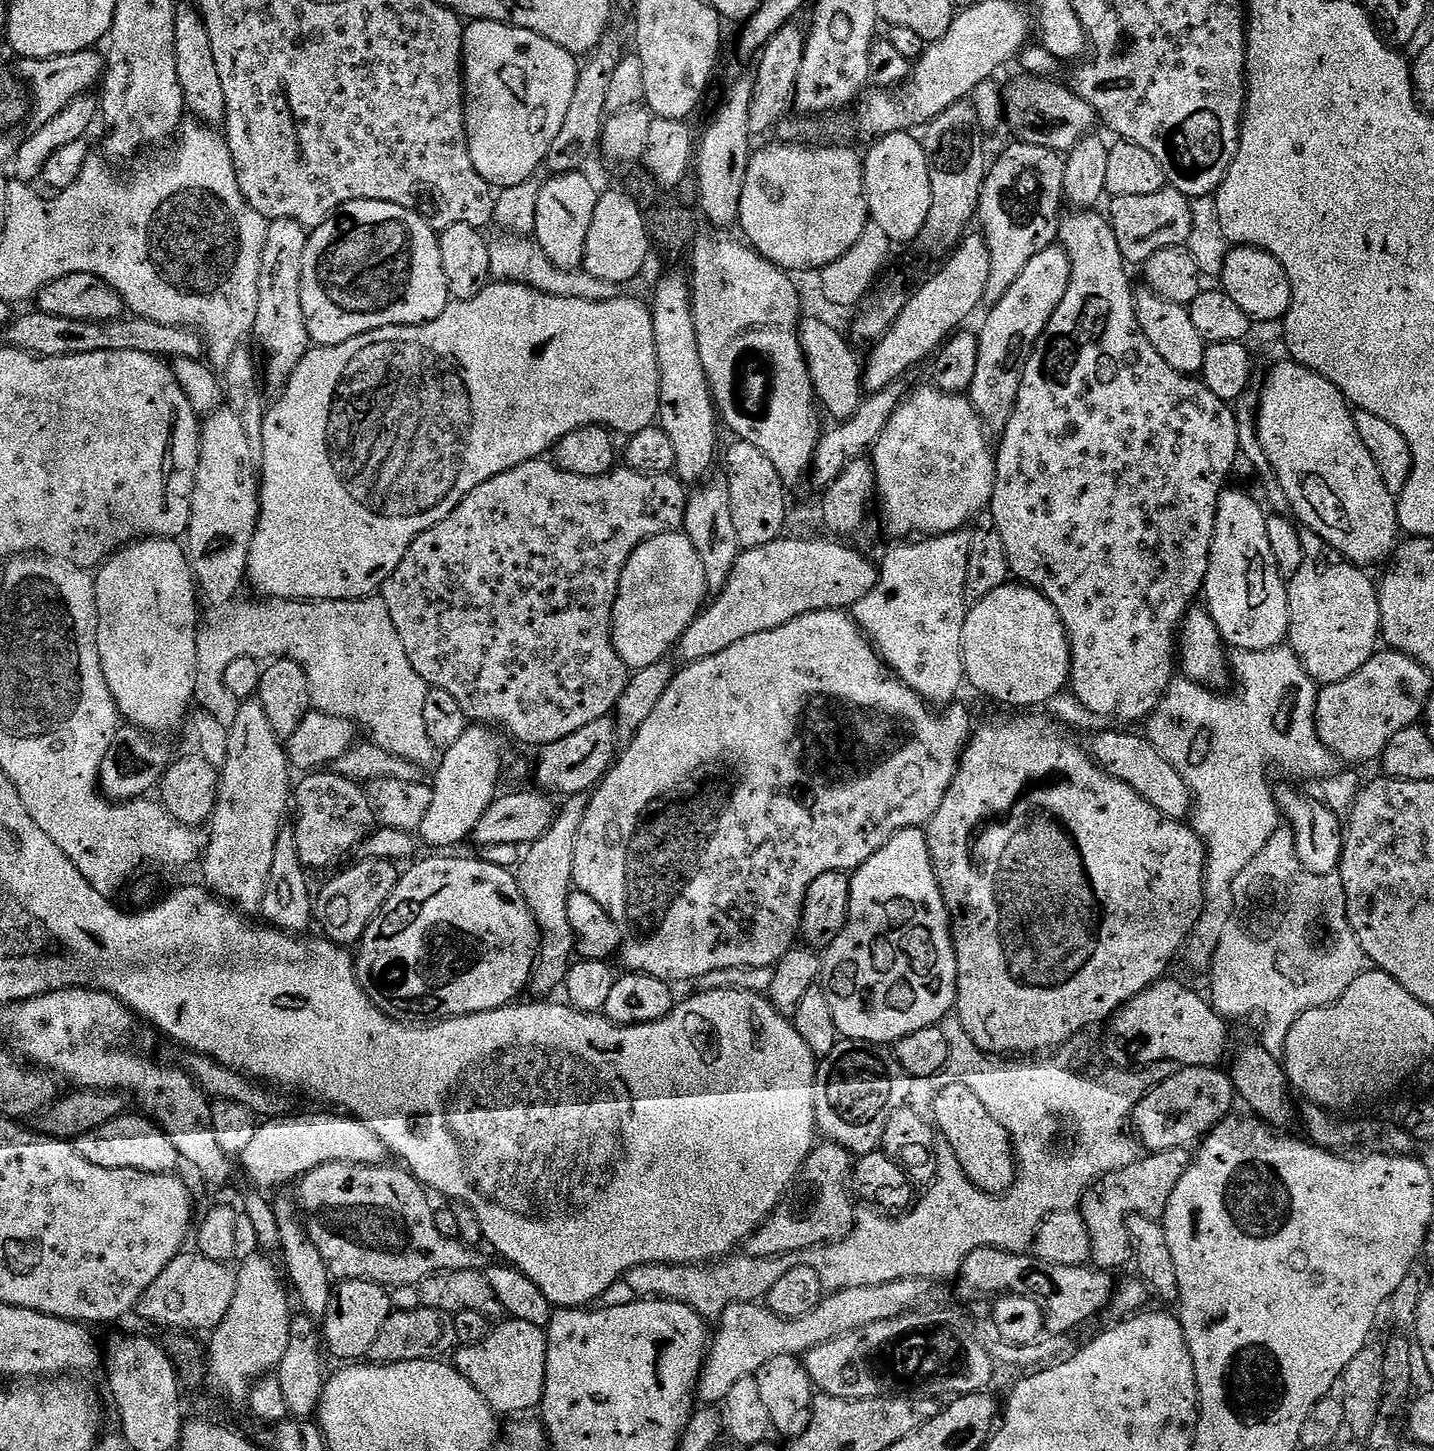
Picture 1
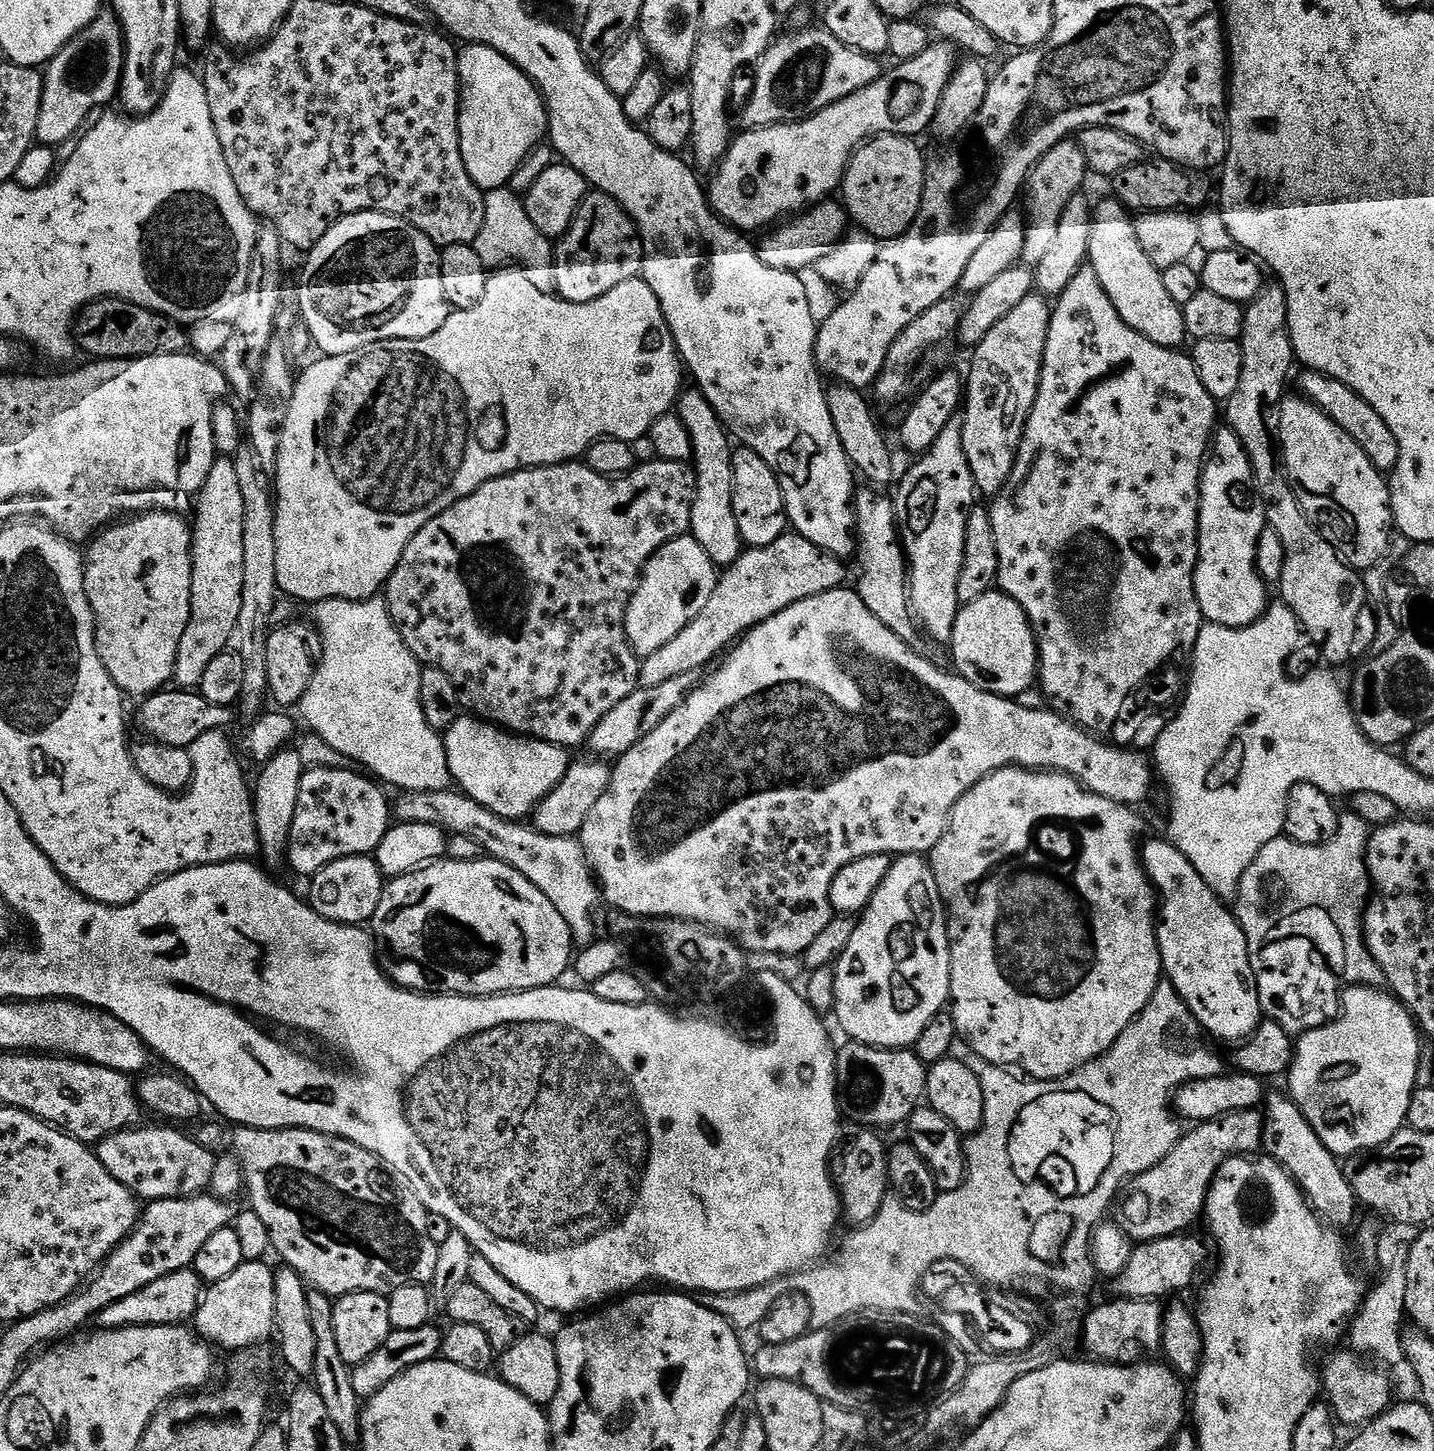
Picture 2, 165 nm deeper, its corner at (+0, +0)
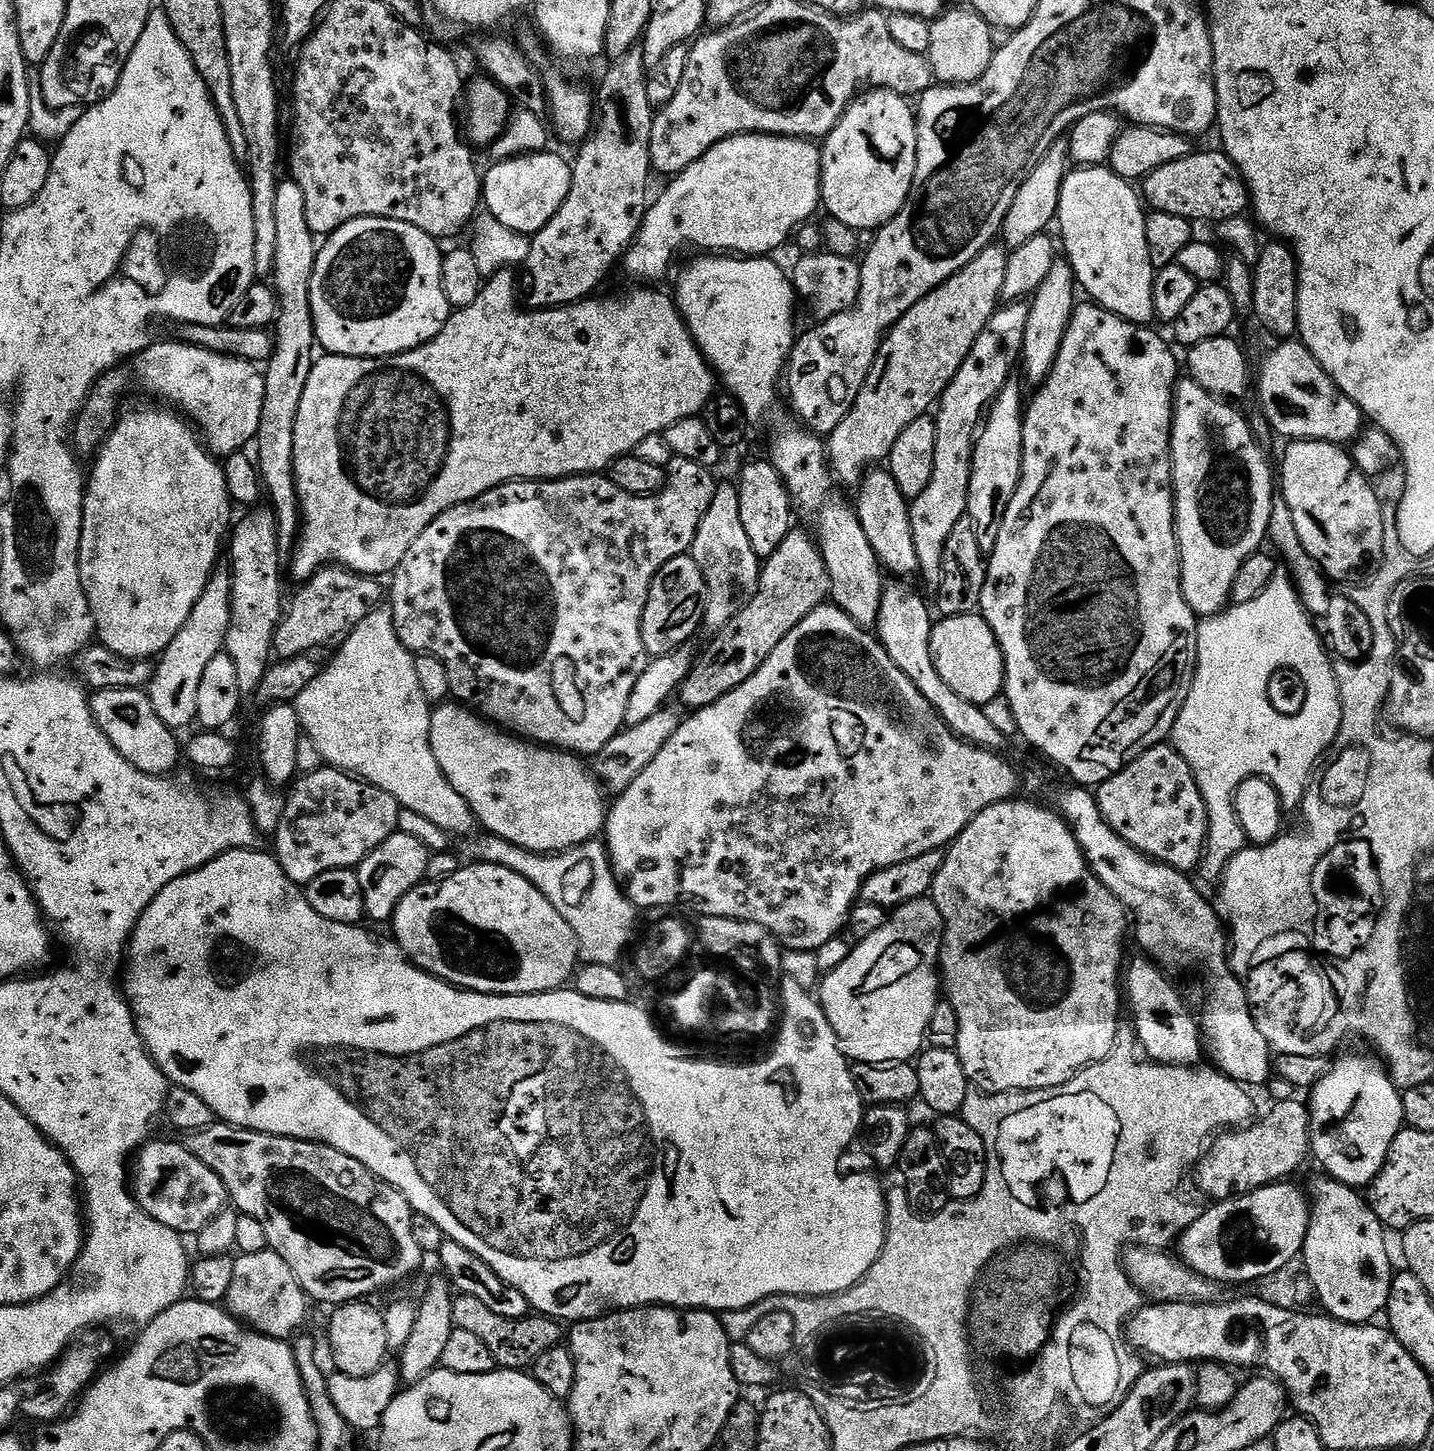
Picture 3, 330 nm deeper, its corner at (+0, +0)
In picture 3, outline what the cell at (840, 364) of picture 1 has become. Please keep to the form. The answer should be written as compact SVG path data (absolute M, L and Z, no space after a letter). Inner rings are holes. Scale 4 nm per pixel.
M880 466L871 469L860 481L856 494L856 513L881 565L885 569L893 568L904 576L917 575L920 572L920 559L918 546L914 546L914 530L910 526L910 501L904 497L902 490L898 490L898 482L894 482L892 473Z

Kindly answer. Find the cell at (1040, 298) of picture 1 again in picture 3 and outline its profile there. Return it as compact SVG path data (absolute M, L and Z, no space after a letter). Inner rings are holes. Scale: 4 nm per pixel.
M1015 382L1005 384L1004 389L996 395L996 399L992 401L992 407L986 413L986 419L976 438L976 449L972 455L972 473L970 474L970 486L968 487L968 511L966 513L970 518L974 518L974 526L978 534L978 544L982 546L985 554L991 554L994 546L998 542L998 530L1002 530L1002 518L1006 518L1006 510L1010 506L1010 498L1014 498L1014 494L1018 490L1018 482L1022 474L1022 458L1024 457L1024 413L1026 411L1026 396L1020 393L1020 388Z

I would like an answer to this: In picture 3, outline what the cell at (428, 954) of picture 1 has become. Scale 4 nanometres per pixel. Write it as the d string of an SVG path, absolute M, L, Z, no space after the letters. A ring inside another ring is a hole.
M472 862L469 865L469 868L468 865L461 866L457 872L444 880L418 885L414 890L410 890L410 894L406 894L406 898L402 898L402 902L398 902L390 927L396 931L395 943L400 945L400 950L407 960L414 967L454 985L455 988L463 988L465 992L481 992L487 996L533 996L535 992L554 992L563 989L567 985L564 983L567 980L569 983L573 979L580 960L580 945L576 942L576 935L570 922L566 922L566 918L562 918L562 914L550 902L550 898L546 898L546 894L542 894L526 878L522 878L522 874L514 874L514 870L506 870L497 864Z

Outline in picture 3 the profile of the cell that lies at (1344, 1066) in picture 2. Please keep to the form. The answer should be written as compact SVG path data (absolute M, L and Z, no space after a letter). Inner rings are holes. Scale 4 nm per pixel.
M1346 1056L1331 1065L1329 1072L1311 1089L1308 1098L1311 1118L1311 1155L1320 1162L1331 1179L1353 1190L1369 1187L1388 1160L1390 1146L1405 1125L1404 1101L1392 1077L1377 1058Z

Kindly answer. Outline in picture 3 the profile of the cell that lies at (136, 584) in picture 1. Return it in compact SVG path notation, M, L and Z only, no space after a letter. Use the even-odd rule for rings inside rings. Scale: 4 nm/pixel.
M140 404L132 408L128 416L121 415L112 425L112 431L104 437L99 449L100 457L92 468L92 476L87 477L84 493L84 517L82 518L82 538L80 539L80 577L84 583L84 592L92 607L92 617L96 623L96 636L99 643L111 651L126 658L149 660L159 657L174 642L174 634L186 626L190 610L202 598L212 580L212 573L217 571L220 560L220 547L225 547L226 537L234 524L234 501L228 492L227 480L221 461L206 447L205 441L198 435L197 429L179 411L167 407L155 408L152 404Z

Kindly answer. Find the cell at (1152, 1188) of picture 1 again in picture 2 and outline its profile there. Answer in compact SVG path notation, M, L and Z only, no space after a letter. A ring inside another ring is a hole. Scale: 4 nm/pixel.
M1256 1110L1227 1112L1219 1120L1206 1120L1193 1128L1196 1129L1189 1136L1188 1133L1181 1135L1174 1150L1170 1150L1170 1154L1166 1154L1158 1166L1139 1176L1140 1188L1119 1201L1118 1225L1132 1242L1161 1240L1187 1233L1191 1229L1188 1227L1204 1215L1208 1187L1216 1177L1217 1170L1234 1156L1259 1153L1264 1143L1264 1118Z

